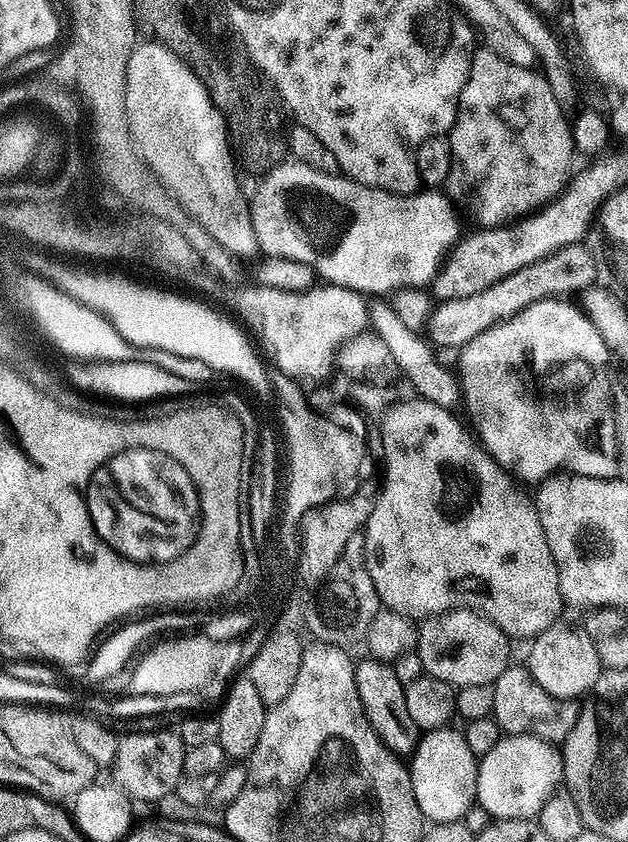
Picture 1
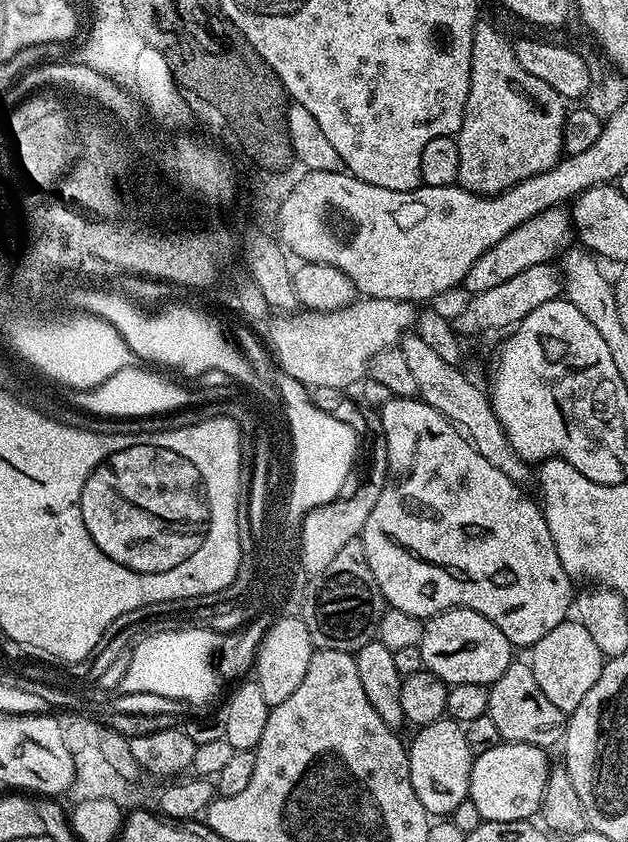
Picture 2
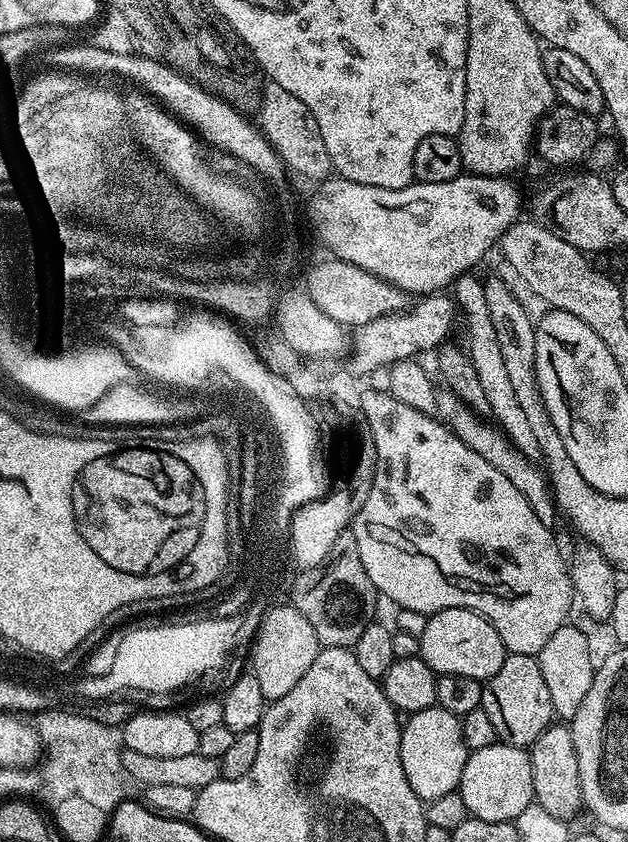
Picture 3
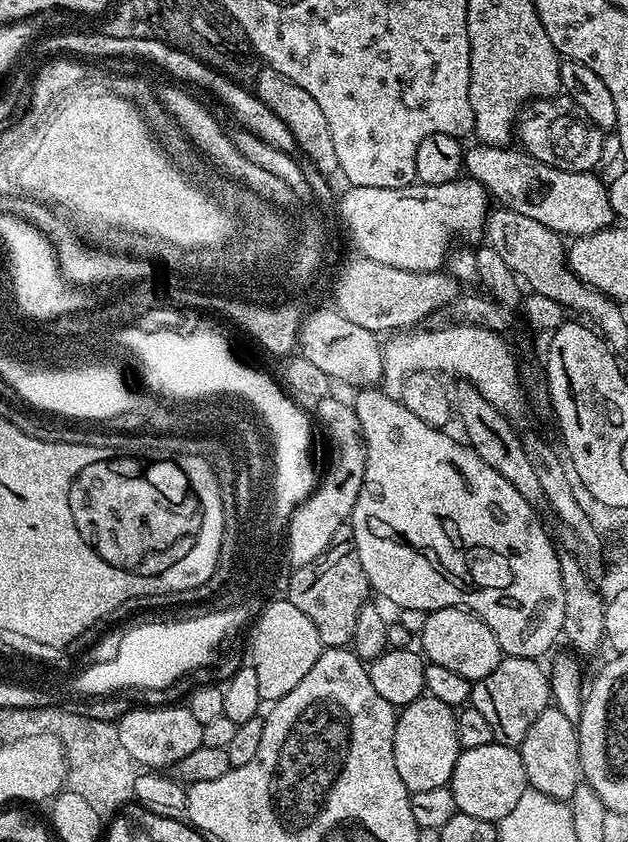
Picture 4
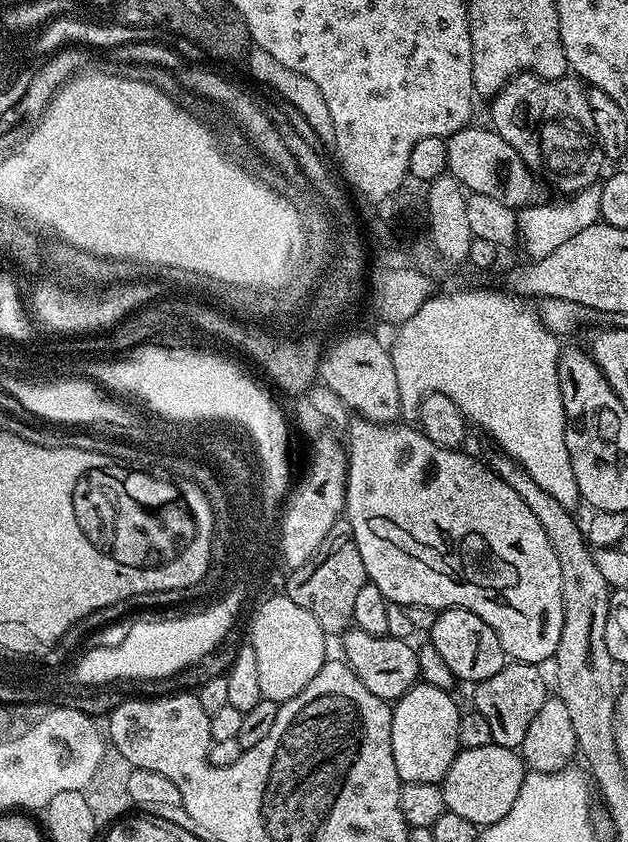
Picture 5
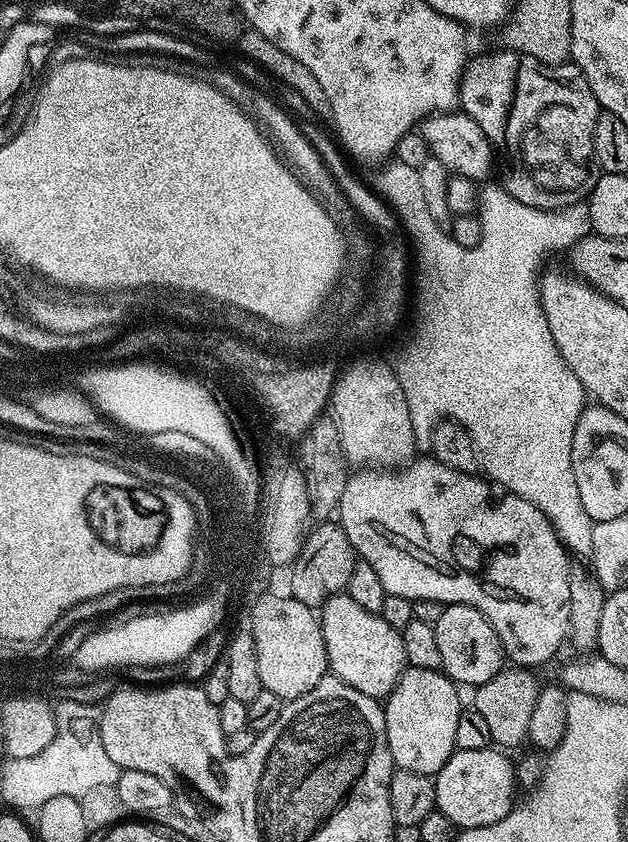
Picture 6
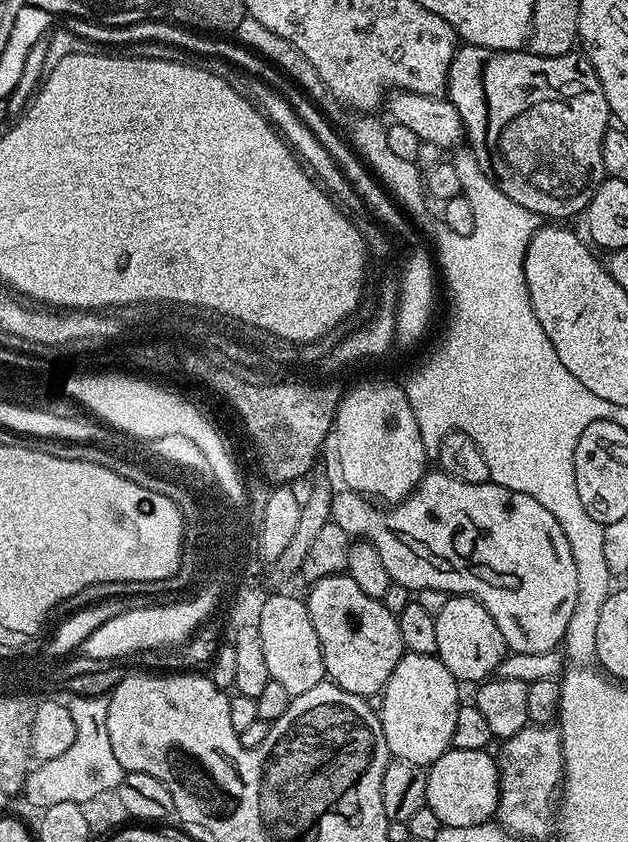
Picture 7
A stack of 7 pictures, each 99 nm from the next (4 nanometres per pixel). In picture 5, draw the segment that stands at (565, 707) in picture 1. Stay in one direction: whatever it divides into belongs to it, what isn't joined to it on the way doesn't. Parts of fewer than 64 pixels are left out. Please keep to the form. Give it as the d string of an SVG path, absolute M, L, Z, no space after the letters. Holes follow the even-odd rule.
M505 663L498 674L479 681L476 688L476 704L474 710L486 717L490 726L492 743L503 748L519 749L522 738L526 738L526 730L533 720L534 714L538 714L542 702L550 694L550 684L544 681L541 669L535 664Z

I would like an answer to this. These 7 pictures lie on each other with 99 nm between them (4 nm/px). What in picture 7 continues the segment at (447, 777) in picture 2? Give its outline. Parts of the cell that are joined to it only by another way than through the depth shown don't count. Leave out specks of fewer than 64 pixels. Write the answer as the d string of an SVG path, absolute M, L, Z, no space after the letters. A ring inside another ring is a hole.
M405 651L398 666L394 666L394 670L386 682L382 693L384 701L378 704L380 725L386 734L386 746L389 753L398 760L414 762L421 766L431 766L442 753L447 752L452 747L454 722L458 718L458 710L462 703L460 688L461 685L454 678L454 674L450 674L450 670L446 670L446 666L442 666L439 656L426 656Z

